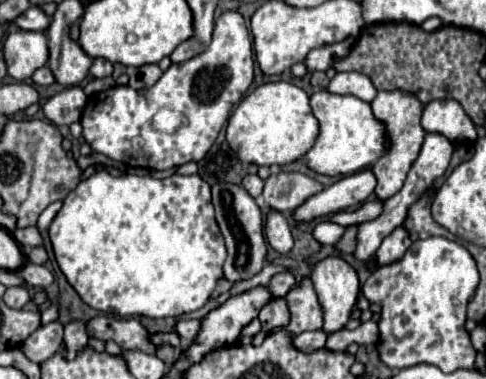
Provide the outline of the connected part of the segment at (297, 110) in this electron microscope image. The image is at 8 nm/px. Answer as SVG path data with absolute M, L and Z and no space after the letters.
M267 82L255 88L233 110L227 126L227 142L241 162L271 166L289 164L307 154L319 134L319 122L311 112L305 90L289 82Z

